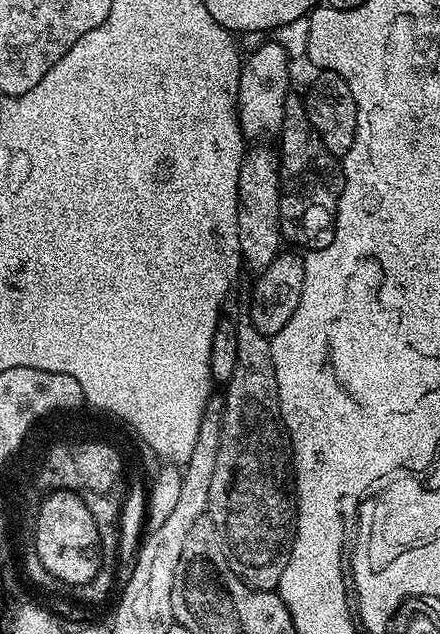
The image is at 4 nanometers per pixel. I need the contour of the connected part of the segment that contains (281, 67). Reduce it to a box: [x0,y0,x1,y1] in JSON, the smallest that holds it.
[234,41,293,141]

